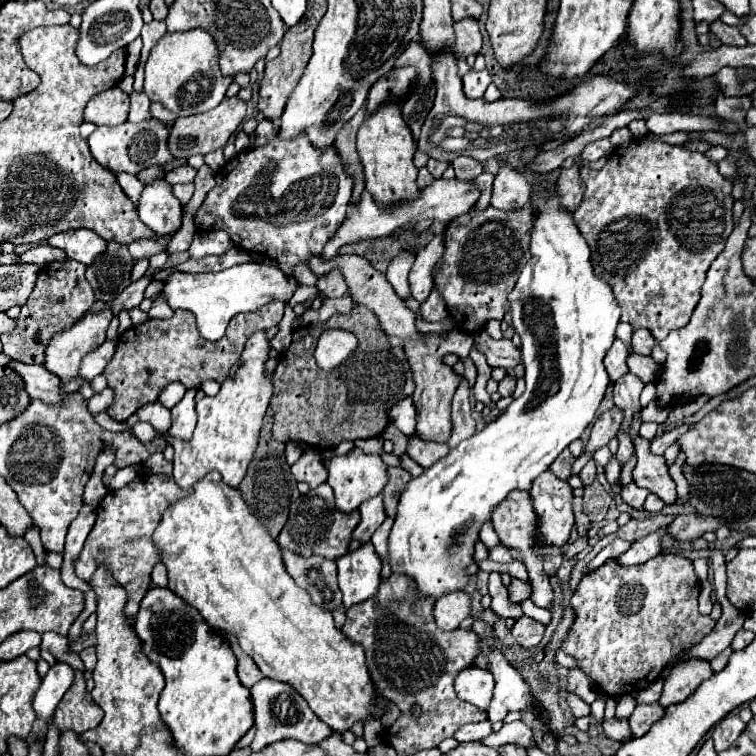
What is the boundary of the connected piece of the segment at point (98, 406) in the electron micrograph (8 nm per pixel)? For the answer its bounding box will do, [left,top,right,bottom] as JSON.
[89,387,113,415]

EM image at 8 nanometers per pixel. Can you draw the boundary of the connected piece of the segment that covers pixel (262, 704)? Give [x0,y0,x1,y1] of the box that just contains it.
[251,679,331,751]

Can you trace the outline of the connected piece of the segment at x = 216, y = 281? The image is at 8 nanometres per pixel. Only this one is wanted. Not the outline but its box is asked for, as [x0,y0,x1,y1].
[157,263,297,341]

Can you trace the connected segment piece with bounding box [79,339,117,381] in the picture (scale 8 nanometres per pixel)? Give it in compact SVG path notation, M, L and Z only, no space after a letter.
M117 339L113 341L105 341L99 349L91 351L83 361L81 361L81 369L79 369L79 375L87 381L91 381L93 377L97 377L99 373L103 373L105 365L111 361L113 353L115 353L115 347L117 347Z

